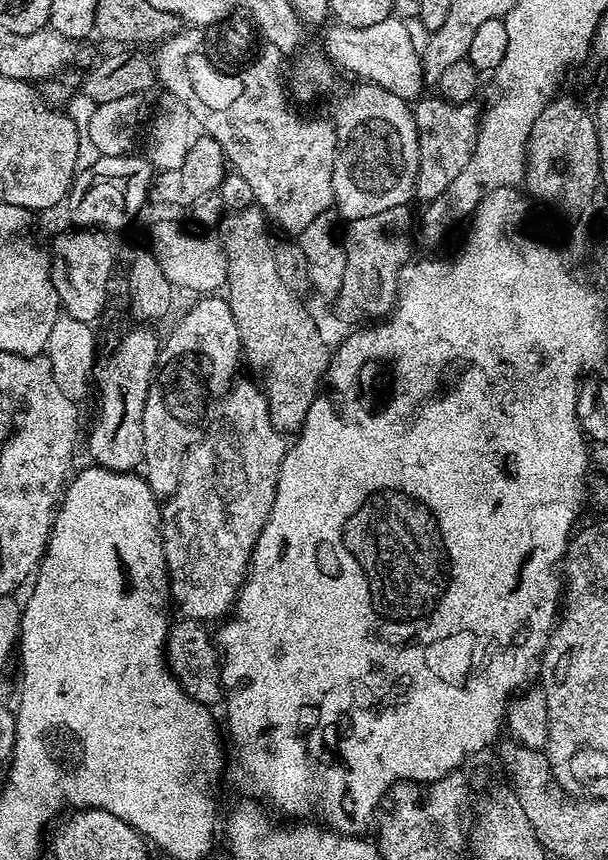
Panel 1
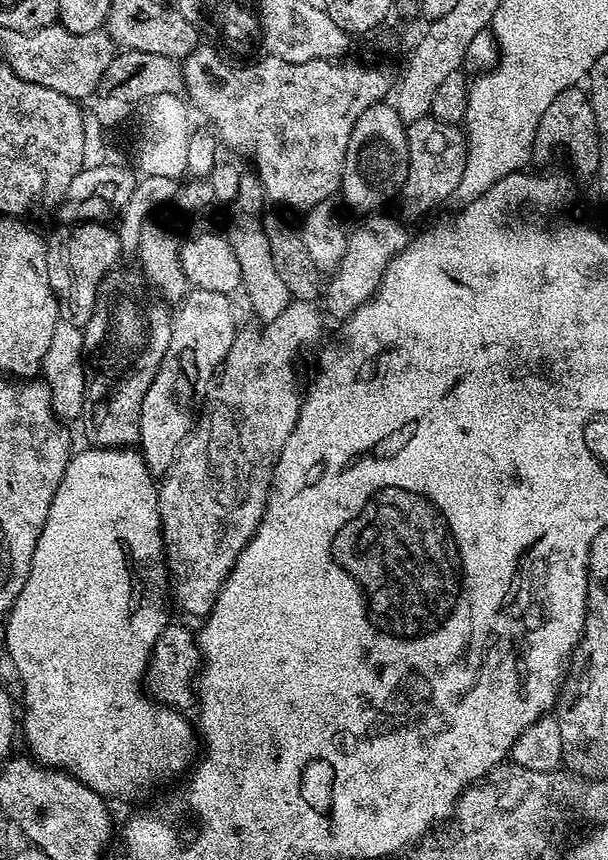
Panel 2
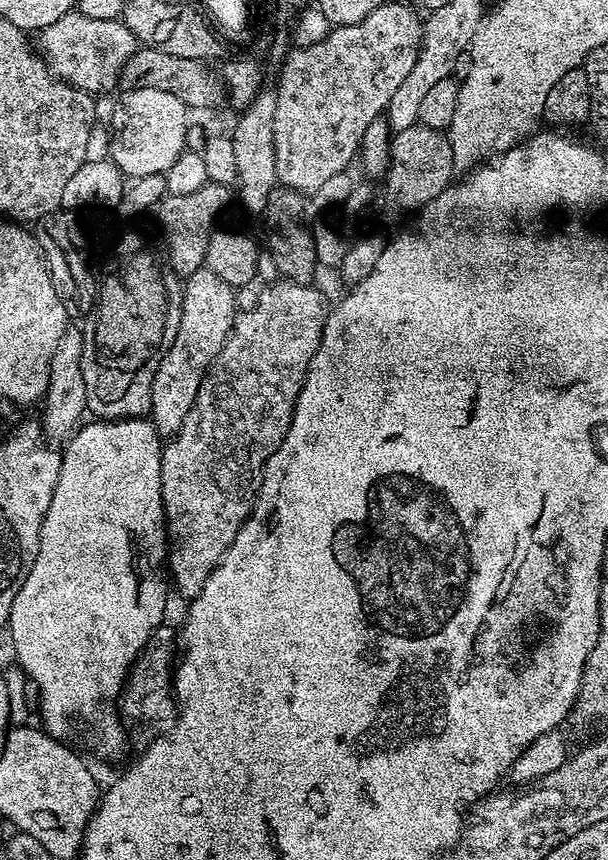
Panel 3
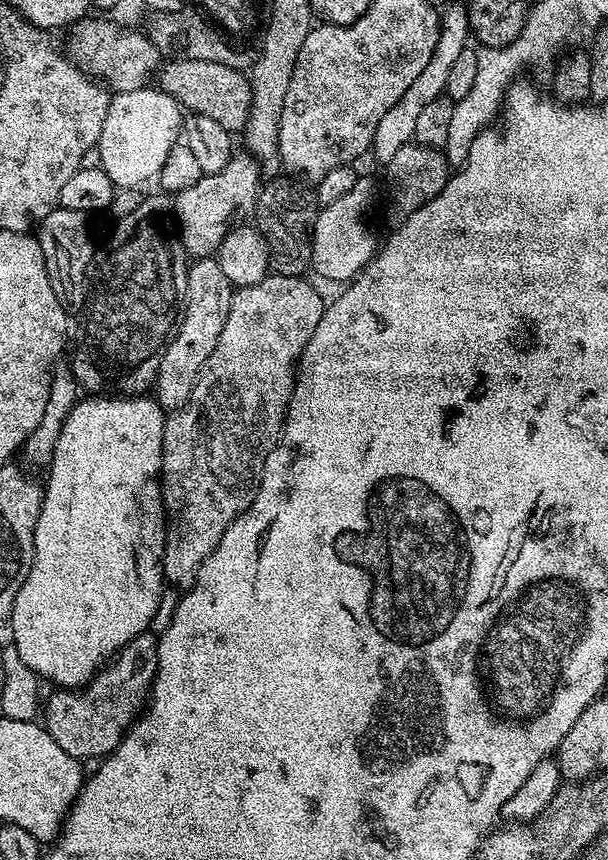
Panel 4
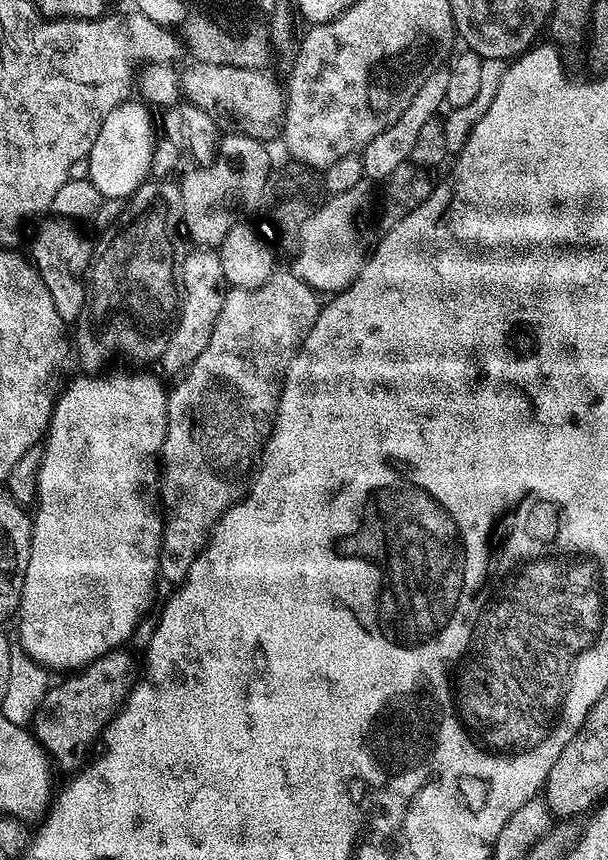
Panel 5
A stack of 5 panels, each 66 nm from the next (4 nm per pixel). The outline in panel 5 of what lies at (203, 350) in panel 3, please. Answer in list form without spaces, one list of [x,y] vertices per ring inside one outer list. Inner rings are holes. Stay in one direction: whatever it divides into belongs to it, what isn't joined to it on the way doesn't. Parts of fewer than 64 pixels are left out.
[[[192,250],[182,260],[182,307],[176,321],[176,329],[168,338],[166,350],[160,356],[159,367],[168,372],[187,373],[192,363],[206,350],[214,326],[218,322],[218,314],[222,314],[222,302],[226,291],[226,281],[220,253],[216,250]]]

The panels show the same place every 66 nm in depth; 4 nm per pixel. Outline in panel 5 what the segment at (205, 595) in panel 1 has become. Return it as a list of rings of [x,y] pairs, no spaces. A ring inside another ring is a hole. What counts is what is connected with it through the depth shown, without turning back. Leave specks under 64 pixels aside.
[[[288,270],[288,272],[273,271],[272,277],[265,284],[257,288],[229,287],[224,294],[222,314],[218,314],[218,322],[214,326],[206,350],[202,350],[202,354],[198,354],[198,358],[192,363],[192,367],[181,379],[185,380],[176,389],[171,389],[168,398],[168,433],[164,439],[162,449],[162,479],[160,481],[162,515],[165,519],[164,547],[160,549],[160,576],[163,579],[168,579],[172,586],[179,586],[187,580],[188,571],[192,564],[201,556],[204,549],[208,547],[208,539],[212,537],[216,524],[222,519],[224,513],[229,508],[235,506],[235,504],[240,503],[249,491],[250,477],[257,467],[258,457],[263,453],[264,446],[268,443],[268,437],[272,434],[272,426],[276,422],[276,411],[280,405],[280,390],[284,383],[284,374],[288,367],[288,361],[296,357],[296,351],[304,343],[306,334],[312,329],[316,317],[320,314],[322,304],[321,301],[318,302],[316,299],[318,299],[318,296],[314,289],[306,282],[298,279],[295,271],[292,270]]]

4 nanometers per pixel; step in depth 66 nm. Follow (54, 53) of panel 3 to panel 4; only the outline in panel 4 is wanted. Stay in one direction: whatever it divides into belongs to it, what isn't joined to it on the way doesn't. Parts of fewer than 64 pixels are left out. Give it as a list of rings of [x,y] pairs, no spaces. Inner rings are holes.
[[[94,18],[79,20],[71,27],[71,57],[83,71],[90,76],[103,80],[113,93],[124,93],[145,87],[149,72],[155,73],[161,65],[162,52],[149,35],[128,30],[114,22]]]

